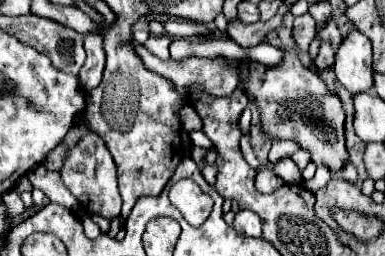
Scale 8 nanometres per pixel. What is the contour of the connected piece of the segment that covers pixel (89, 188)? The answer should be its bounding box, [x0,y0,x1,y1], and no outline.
[59,130,121,220]

